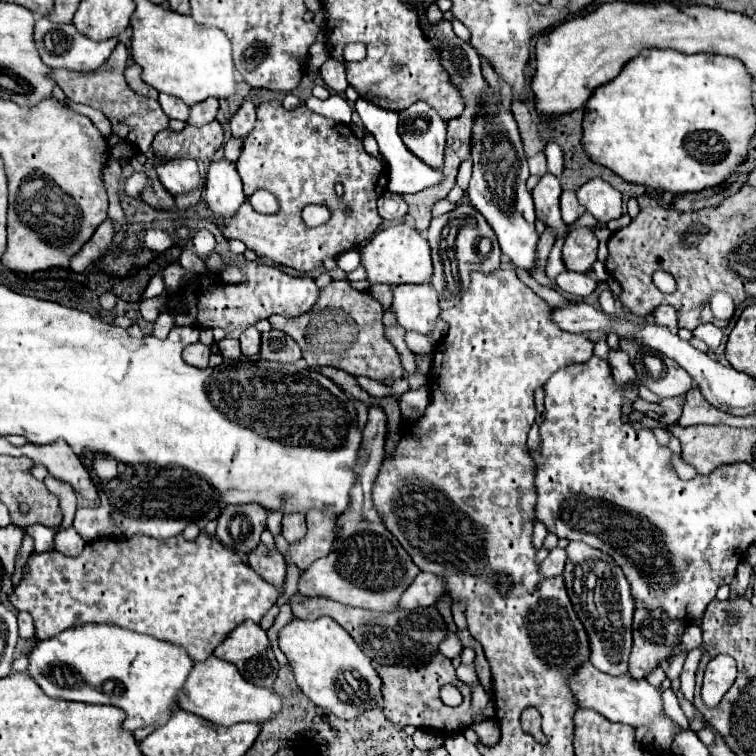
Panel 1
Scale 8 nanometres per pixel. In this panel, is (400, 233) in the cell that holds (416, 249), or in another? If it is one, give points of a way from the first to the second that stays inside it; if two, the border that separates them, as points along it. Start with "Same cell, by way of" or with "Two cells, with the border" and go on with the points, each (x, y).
Same cell, by way of (408, 243)

